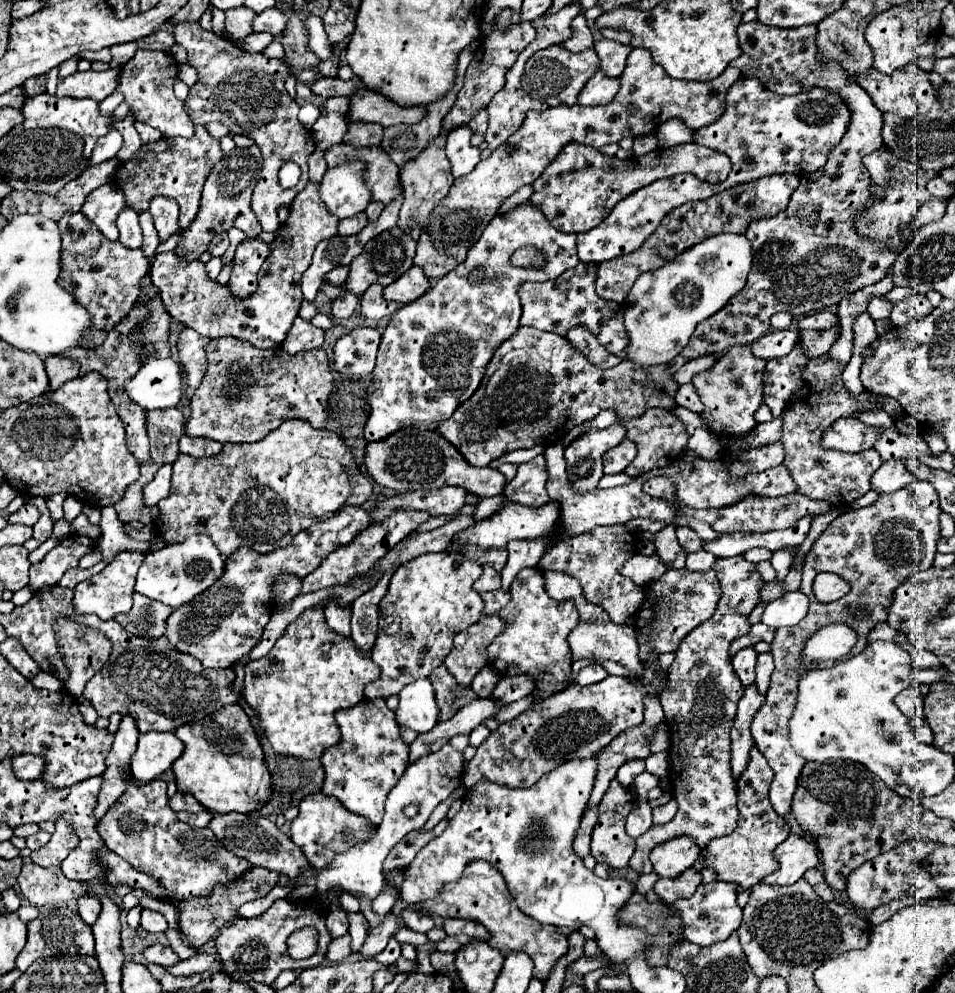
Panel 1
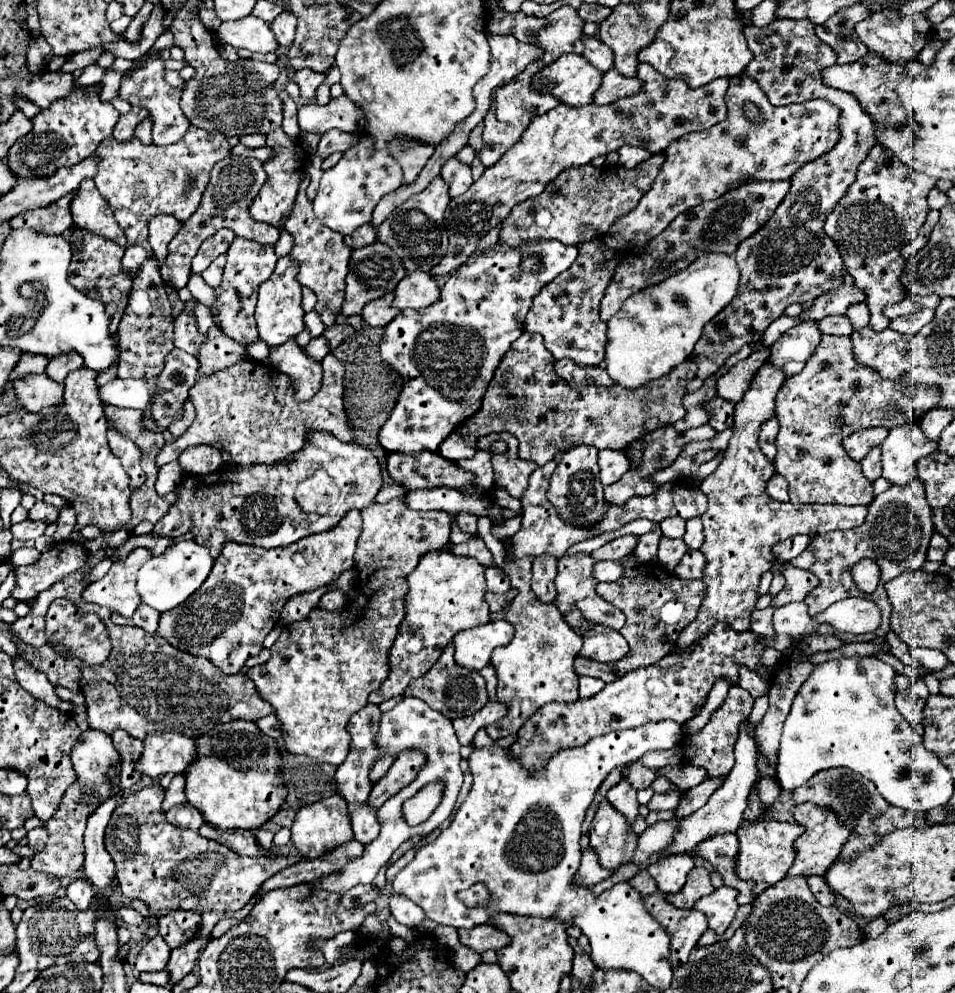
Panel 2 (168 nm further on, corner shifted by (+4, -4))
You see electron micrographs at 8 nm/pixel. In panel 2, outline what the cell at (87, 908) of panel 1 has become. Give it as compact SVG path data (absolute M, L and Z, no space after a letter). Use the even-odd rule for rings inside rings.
M77 878L67 886L67 898L77 906L77 910L87 910L91 906L93 896L95 896L95 890L83 878Z

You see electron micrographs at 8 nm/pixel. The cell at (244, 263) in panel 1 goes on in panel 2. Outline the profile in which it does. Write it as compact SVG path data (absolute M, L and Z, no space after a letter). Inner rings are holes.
M235 238L227 250L227 264L223 272L221 284L215 288L217 294L217 310L221 316L223 332L239 344L247 344L257 340L255 326L255 304L257 304L257 288L265 282L277 264L277 256L273 246L261 246L259 242L249 242L247 238Z

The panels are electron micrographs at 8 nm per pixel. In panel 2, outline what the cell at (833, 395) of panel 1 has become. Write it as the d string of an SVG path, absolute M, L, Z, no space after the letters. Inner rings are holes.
M825 336L807 360L801 374L783 382L777 392L775 414L781 422L777 434L777 472L789 482L792 504L869 505L873 500L871 482L863 476L861 464L847 458L841 440L843 434L869 427L890 430L905 422L917 422L927 410L937 406L937 388L909 386L901 388L881 380L875 370L861 366L853 358L849 336Z

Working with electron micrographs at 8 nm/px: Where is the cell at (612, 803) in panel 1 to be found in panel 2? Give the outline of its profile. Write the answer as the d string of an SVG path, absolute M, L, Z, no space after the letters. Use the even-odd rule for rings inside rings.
M607 798L599 804L599 810L589 828L591 848L599 856L599 864L607 870L617 870L631 860L637 848L637 834L629 830L619 810L609 806Z

